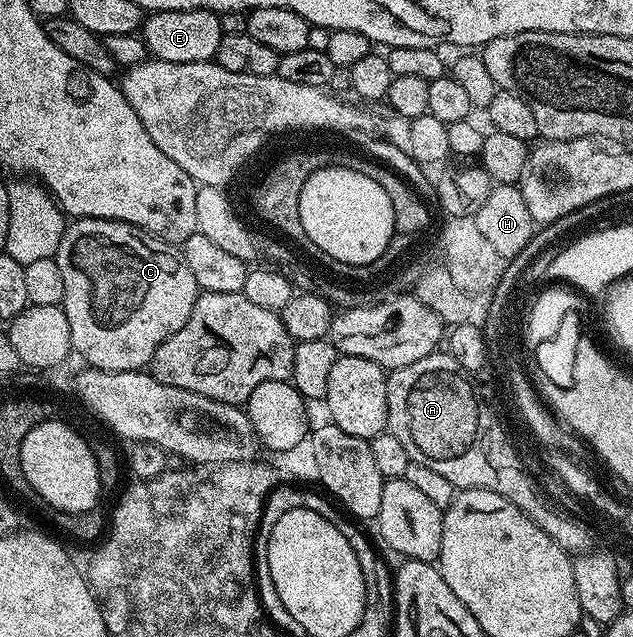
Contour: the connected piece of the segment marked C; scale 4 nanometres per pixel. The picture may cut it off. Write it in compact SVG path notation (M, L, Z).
M86 216L74 219L65 229L63 242L59 242L59 250L55 259L59 271L63 273L63 290L65 293L61 299L61 304L67 314L67 322L71 322L71 342L76 355L81 355L88 367L98 368L104 372L135 372L152 365L155 350L159 350L159 346L163 342L167 342L167 338L171 338L171 334L183 330L187 318L191 318L191 310L195 306L199 295L195 277L191 275L191 269L187 266L185 255L181 253L180 247L169 244L165 240L151 235L150 232L144 232L141 228L136 228L133 224L127 222L87 218Z

